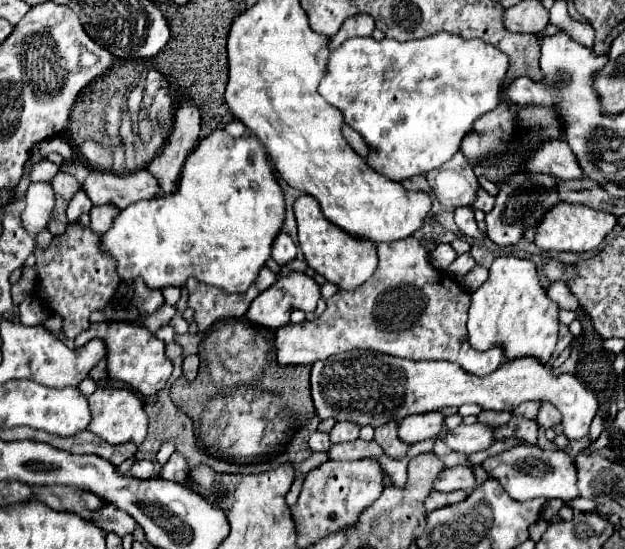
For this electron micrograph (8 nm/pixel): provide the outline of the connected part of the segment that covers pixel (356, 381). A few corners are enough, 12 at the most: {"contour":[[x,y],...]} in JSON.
{"contour":[[377,351],[315,361],[319,419],[385,425],[477,403],[553,403],[567,439],[599,409],[535,357],[485,377]]}

